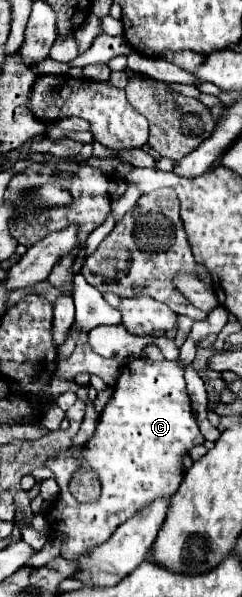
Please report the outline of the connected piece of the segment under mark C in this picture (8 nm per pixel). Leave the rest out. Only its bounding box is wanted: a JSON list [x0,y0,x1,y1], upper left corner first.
[47,359,205,561]

